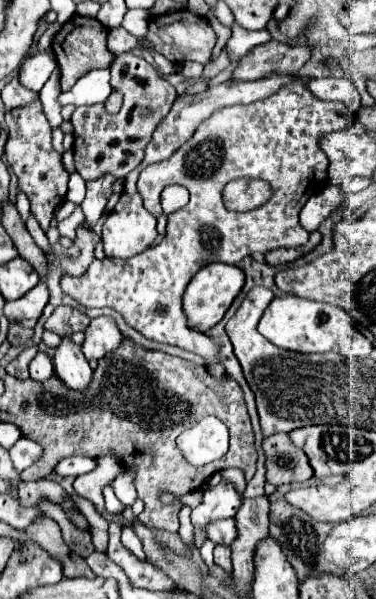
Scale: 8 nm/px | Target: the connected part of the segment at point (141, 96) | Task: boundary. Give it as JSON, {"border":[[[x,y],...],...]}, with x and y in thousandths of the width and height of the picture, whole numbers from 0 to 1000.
{"border":[[[346,88],[309,92],[293,122],[293,142],[330,159],[319,189],[287,192],[277,175],[239,175],[202,179],[186,199],[197,212],[197,272],[223,302],[255,302],[255,295],[277,295],[277,289],[298,289],[314,299],[335,295],[383,265],[383,249],[404,232],[410,215],[468,165],[468,149],[378,95],[356,95]]]}

